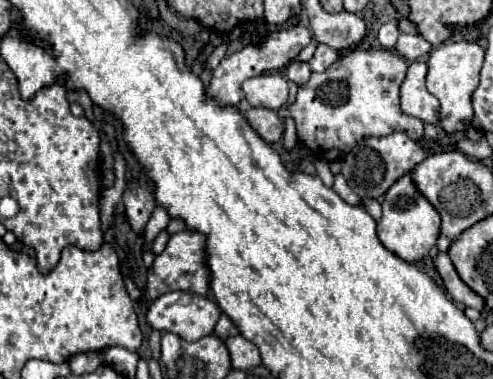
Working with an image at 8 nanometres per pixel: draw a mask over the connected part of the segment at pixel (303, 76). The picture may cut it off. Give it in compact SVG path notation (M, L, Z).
M295 59L295 61L291 61L291 63L287 65L287 79L289 79L289 81L293 81L293 83L297 83L297 85L305 85L305 83L309 81L309 77L311 77L309 63Z

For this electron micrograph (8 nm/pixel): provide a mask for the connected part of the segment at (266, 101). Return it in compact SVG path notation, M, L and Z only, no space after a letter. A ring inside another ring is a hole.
M265 73L243 83L245 99L251 107L279 111L287 103L287 81L281 73Z

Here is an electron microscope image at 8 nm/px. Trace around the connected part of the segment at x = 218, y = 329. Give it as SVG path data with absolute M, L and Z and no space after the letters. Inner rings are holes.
M223 315L219 321L217 321L217 325L215 325L215 335L219 337L219 339L227 339L227 337L231 337L231 335L237 335L239 331L237 331L237 327L233 325L233 321L227 317L227 315Z

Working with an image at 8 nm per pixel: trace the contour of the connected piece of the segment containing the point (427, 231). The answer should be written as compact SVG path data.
M407 173L397 183L393 183L389 187L389 191L385 193L385 201L381 205L383 205L383 217L377 223L379 241L391 253L395 253L397 257L401 257L407 263L427 257L439 237L441 217L435 211L435 207L425 199L425 195L421 195L421 191L417 189L417 185L413 181L413 175Z

